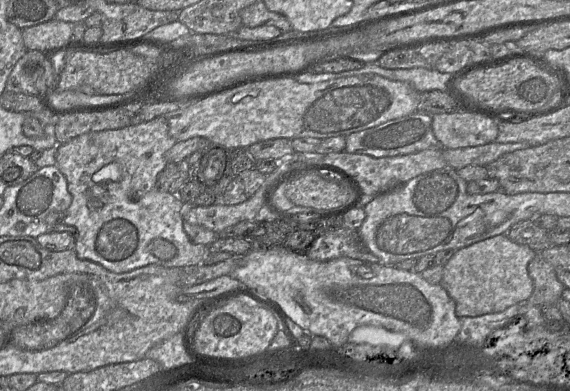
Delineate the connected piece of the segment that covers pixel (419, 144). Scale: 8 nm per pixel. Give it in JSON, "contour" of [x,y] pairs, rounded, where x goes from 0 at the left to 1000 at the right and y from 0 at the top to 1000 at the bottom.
{"contour":[[[730,284],[656,325],[616,340],[605,355],[607,389],[663,404],[723,394],[747,381],[779,381],[760,340],[758,294],[742,284]]]}

